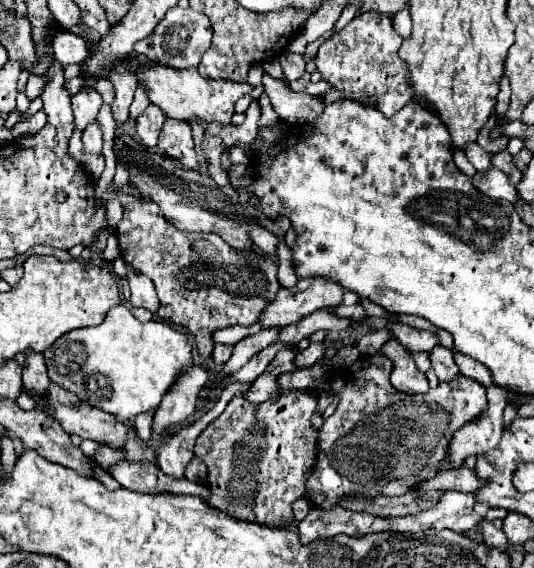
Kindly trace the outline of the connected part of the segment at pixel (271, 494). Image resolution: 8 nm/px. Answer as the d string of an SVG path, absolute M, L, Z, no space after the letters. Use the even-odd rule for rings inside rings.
M311 389L281 391L277 397L271 397L259 405L253 405L245 395L233 395L225 411L211 421L195 443L195 457L203 459L209 469L209 499L207 503L213 509L227 513L249 523L263 523L269 527L289 527L295 521L293 501L307 497L307 479L317 465L317 435L311 417L317 413L319 395Z

